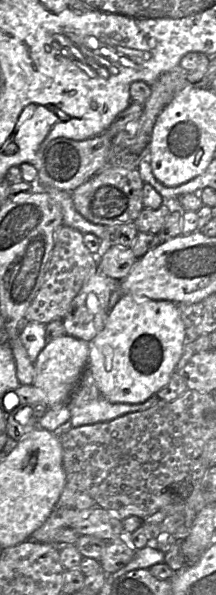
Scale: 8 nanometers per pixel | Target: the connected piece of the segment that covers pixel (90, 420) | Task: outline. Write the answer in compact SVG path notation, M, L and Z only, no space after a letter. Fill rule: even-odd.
M156 394L146 401L136 404L113 403L99 397L80 408L70 410L71 419L69 421L72 427L107 422L130 412L146 410L155 405L158 400L160 399Z

